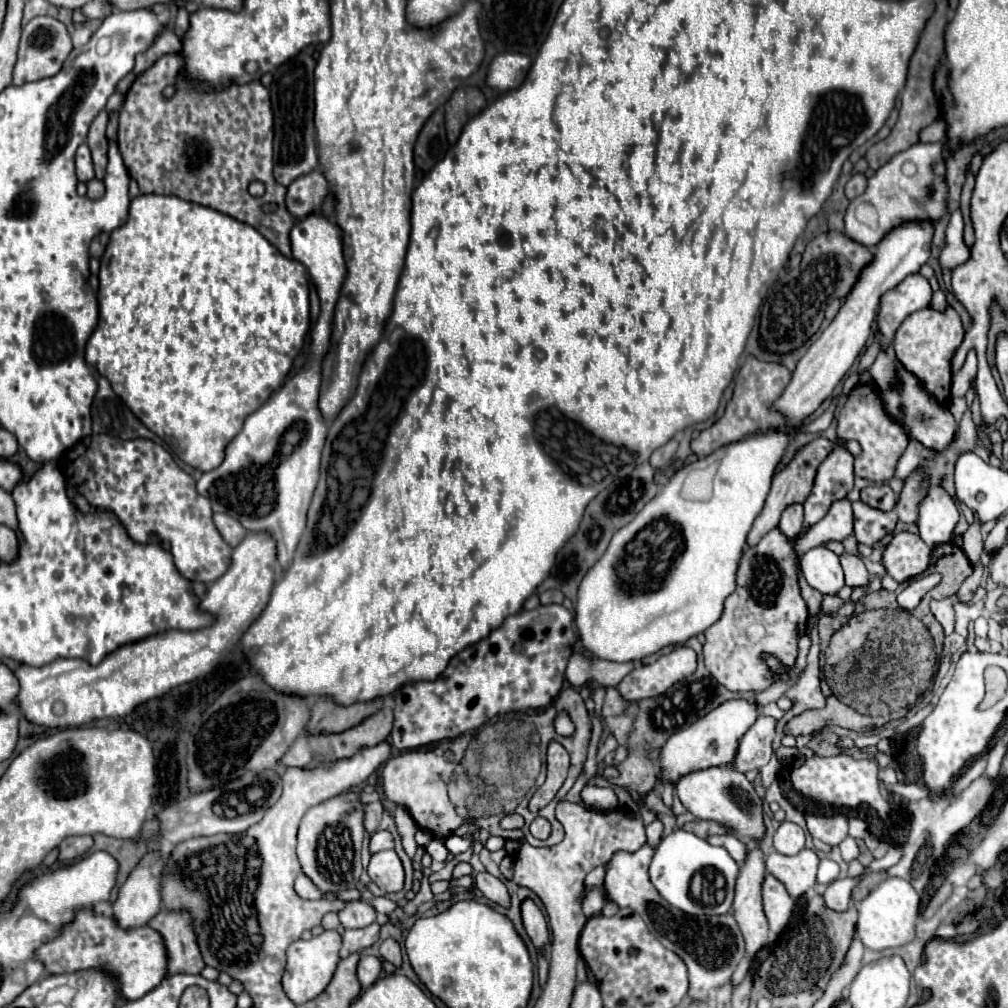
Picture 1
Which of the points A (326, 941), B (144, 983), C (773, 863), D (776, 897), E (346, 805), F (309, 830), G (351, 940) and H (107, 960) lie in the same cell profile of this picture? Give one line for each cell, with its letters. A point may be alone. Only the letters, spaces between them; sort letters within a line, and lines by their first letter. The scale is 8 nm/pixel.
A
B H
C
D
E F
G

